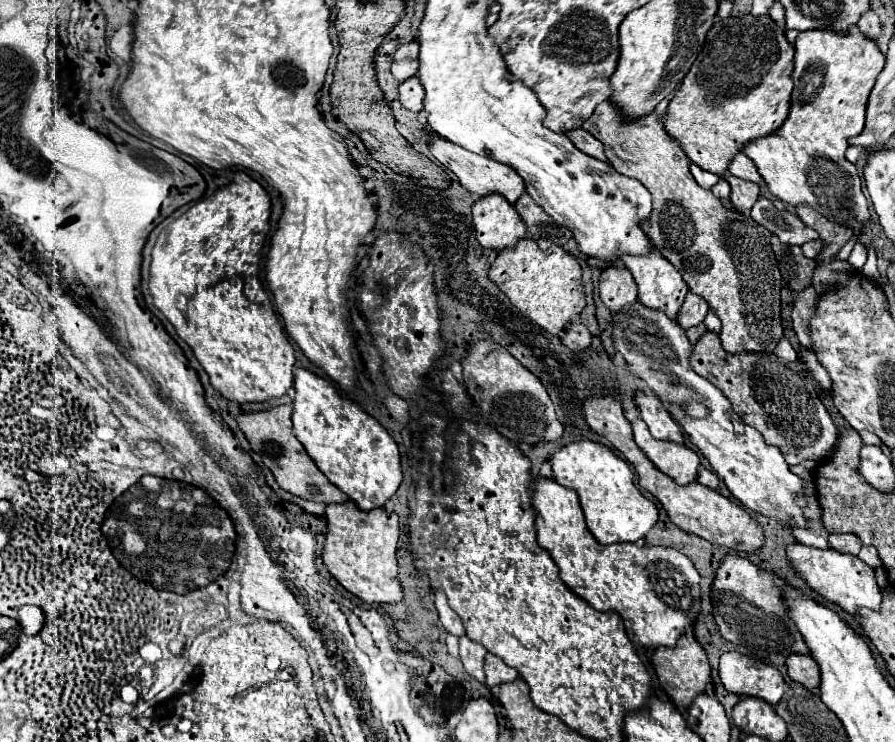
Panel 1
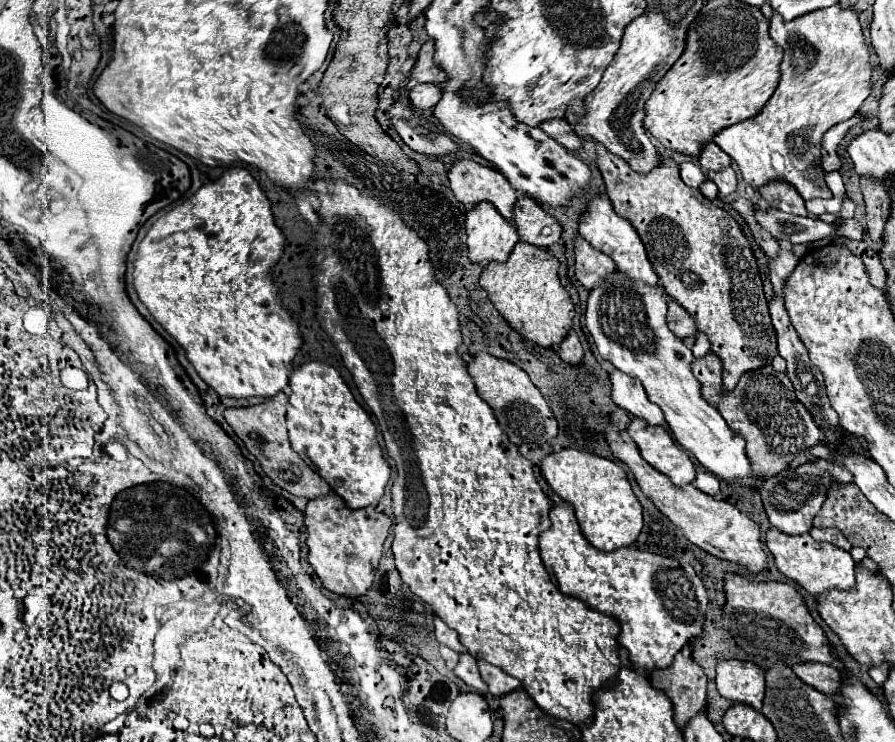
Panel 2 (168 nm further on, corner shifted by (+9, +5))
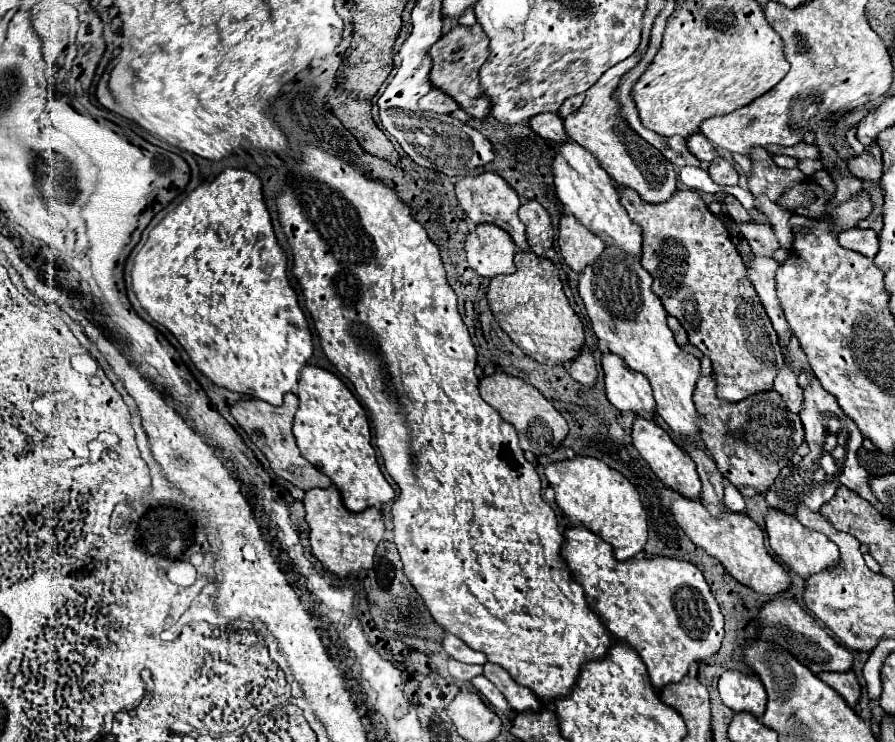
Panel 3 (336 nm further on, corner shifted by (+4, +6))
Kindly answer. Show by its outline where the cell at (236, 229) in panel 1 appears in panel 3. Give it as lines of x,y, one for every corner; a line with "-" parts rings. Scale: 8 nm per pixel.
226,168
214,182
210,184
202,184
198,186
194,192
190,192
178,206
176,210
172,210
170,214
164,216
164,220
154,226
148,234
146,244
142,246
142,250
136,254
134,258
134,268
132,268
132,288
142,304
142,308
152,316
152,320
156,320
158,324
166,326
176,340
184,346
184,350
188,352
190,360
196,364
196,368
208,378
212,380
216,386
238,392
238,394
250,394
254,398
260,398
268,404
280,406
282,398
286,392
290,392
300,376
300,370
304,366
304,362
312,356
312,332
308,326
308,320
304,316
304,312
298,306
298,296
286,276
286,268
288,268
288,256
282,250
282,246
278,244
278,238
274,234
274,226
272,226
272,218
270,212
266,208
264,202
264,194
262,194
262,182
256,174
242,170
242,168

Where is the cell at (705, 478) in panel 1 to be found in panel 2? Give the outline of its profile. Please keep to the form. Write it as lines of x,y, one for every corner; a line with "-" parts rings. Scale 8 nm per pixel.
701,471
697,473
697,479
693,481
695,487
699,487
703,493
707,495
719,495
721,489
719,489
719,479
713,475
713,473
707,473
707,471

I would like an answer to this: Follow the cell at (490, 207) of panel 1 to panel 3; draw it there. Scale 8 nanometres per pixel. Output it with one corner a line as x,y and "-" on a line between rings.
478,224
466,238
466,256
470,268
478,276
492,278
498,274
512,274
516,246
512,246
512,236
494,224

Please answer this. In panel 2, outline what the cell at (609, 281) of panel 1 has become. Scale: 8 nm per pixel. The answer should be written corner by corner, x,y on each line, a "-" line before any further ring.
583,237
573,239
573,255
575,255
575,277
585,289
593,289
603,277
615,271
615,263
603,251
591,247

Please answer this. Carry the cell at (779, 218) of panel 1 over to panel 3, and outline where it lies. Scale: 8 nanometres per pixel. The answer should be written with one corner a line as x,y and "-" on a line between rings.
852,228
852,230
842,230
836,234
838,242
844,248
856,250
864,256
874,258
878,252
878,236
874,230
864,230
864,228

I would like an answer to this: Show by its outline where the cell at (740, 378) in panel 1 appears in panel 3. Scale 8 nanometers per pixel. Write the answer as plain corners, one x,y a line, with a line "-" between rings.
708,374
700,376
694,402
698,412
704,416
700,430
706,450
712,454
722,476
744,496
766,492
774,484
778,472
790,464
798,446
804,444
804,426
800,416
786,408
782,396
774,388
752,394
740,402
722,402
716,398
714,374

